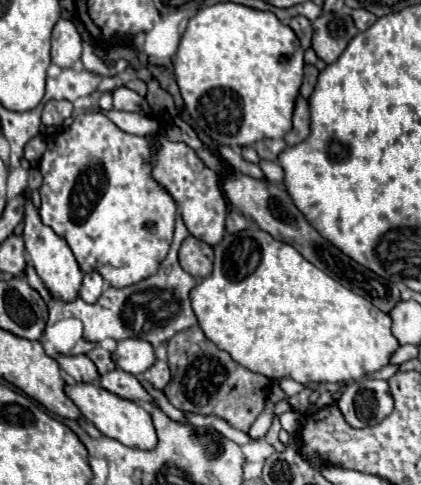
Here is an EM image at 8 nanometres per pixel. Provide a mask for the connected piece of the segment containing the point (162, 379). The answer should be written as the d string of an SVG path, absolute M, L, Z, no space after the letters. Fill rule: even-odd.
M156 361L148 371L144 371L144 379L152 383L156 389L164 389L170 381L170 369L166 361Z

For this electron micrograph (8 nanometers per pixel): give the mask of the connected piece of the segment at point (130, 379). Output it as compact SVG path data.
M120 369L108 371L106 375L102 375L102 377L98 379L98 383L100 383L106 391L110 391L110 393L122 397L122 399L130 399L130 401L142 399L142 401L146 401L146 403L154 403L154 401L150 399L150 395L144 391L144 387L140 385L140 381L138 381L134 375L128 375L126 371L120 371Z

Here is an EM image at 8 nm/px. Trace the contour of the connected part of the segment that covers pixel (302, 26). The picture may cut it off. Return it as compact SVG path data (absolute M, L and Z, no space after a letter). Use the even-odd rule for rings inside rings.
M294 17L290 21L290 27L298 35L302 49L308 49L310 47L310 39L312 39L312 25L310 25L310 21L306 17Z

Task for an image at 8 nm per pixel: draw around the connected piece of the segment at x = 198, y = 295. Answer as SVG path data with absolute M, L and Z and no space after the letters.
M258 227L224 235L222 243L214 247L212 275L192 289L190 299L198 325L208 339L228 351L236 363L268 379L290 377L302 385L352 383L386 367L392 353L400 347L398 339L392 335L392 317L388 313L372 307L368 299L342 287L308 263L292 245L272 239Z

